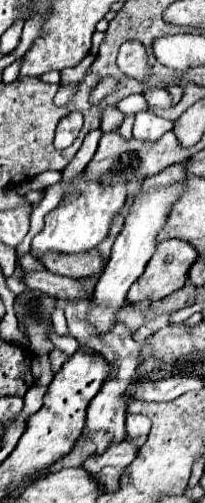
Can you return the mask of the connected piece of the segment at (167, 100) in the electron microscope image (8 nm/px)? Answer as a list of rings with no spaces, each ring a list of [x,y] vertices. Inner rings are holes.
[[[147,89],[145,99],[151,107],[159,107],[159,109],[169,109],[173,105],[173,97],[165,89]]]

